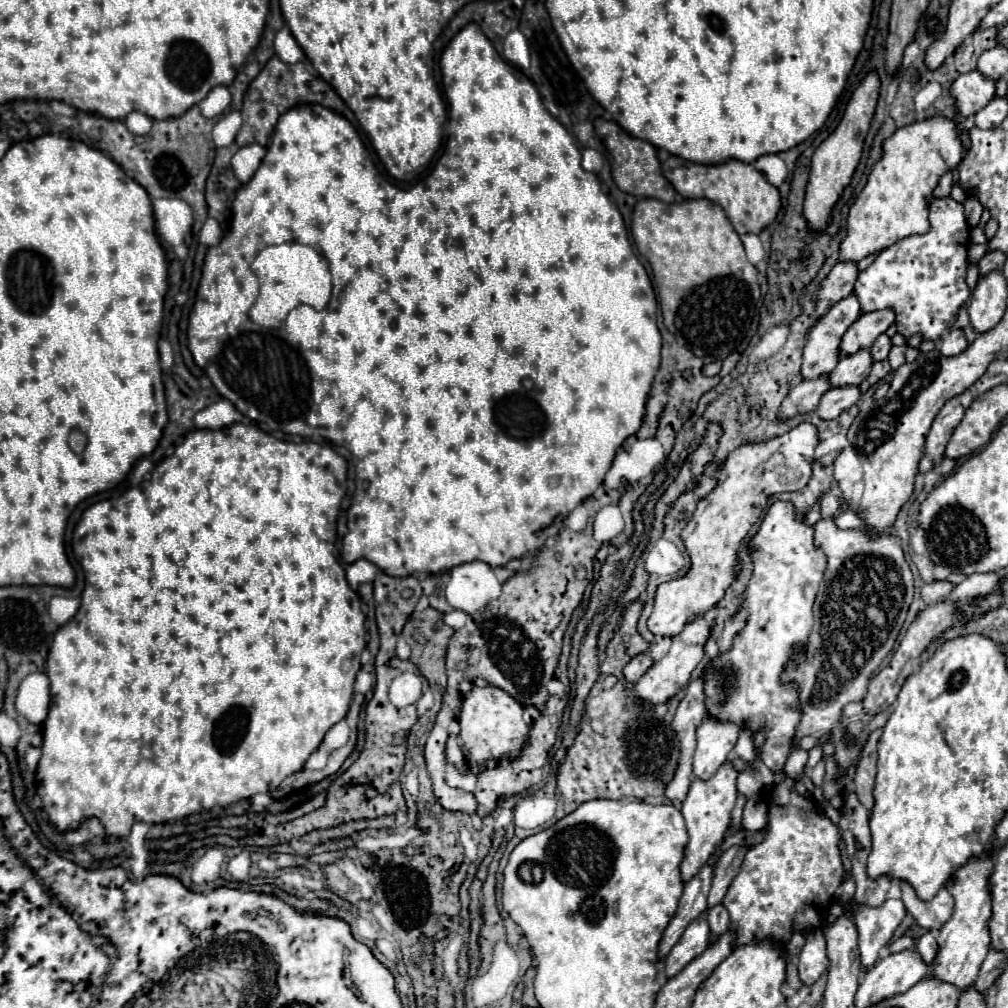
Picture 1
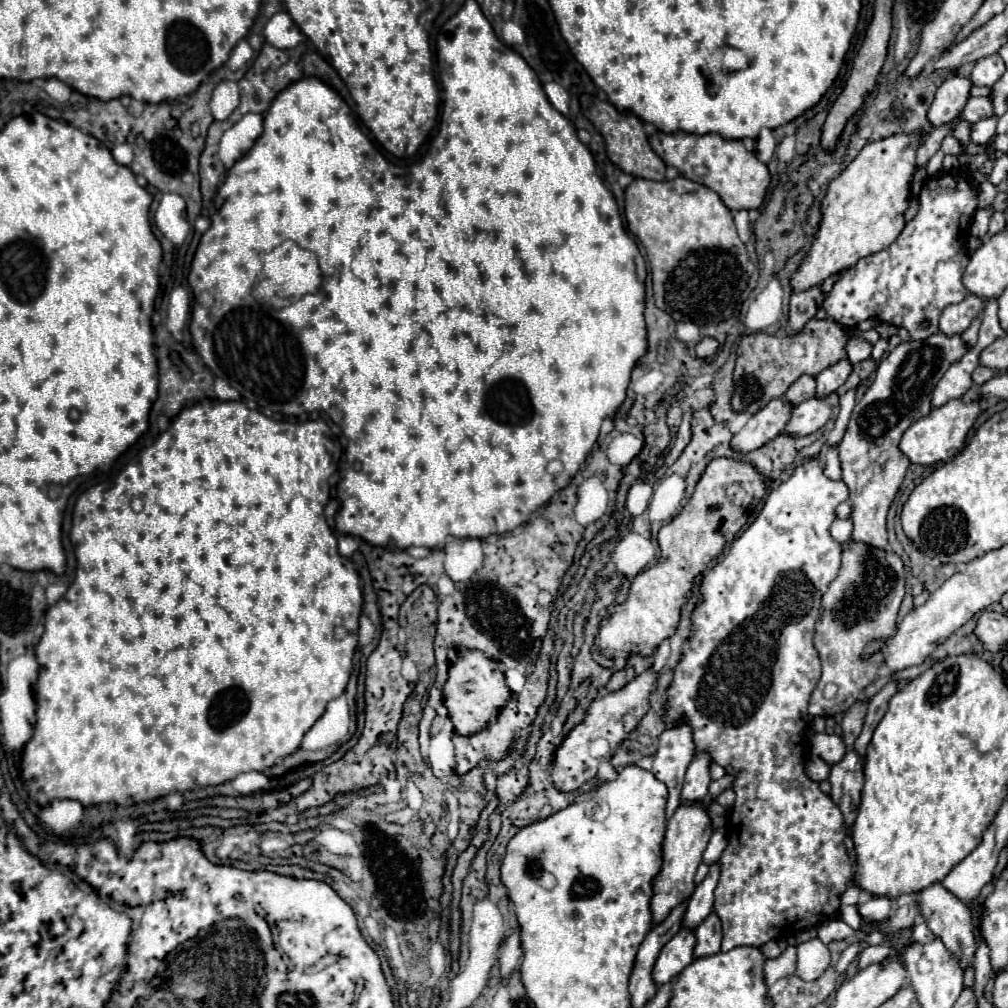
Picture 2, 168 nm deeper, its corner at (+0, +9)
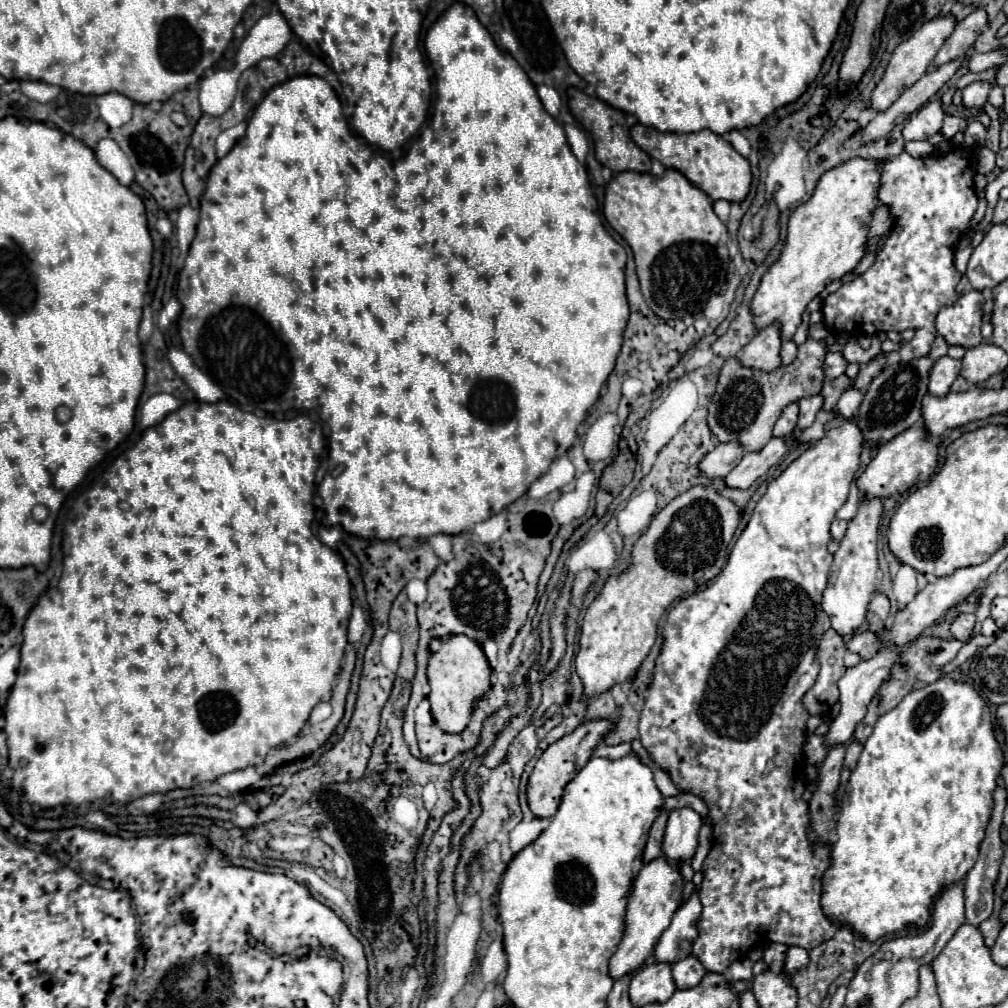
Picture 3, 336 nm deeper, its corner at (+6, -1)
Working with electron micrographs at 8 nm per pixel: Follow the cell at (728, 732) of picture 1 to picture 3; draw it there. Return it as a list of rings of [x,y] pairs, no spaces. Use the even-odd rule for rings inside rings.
[[[690,807],[670,811],[666,835],[662,843],[662,853],[670,863],[678,865],[694,855],[698,845],[700,825],[702,825],[702,817]]]

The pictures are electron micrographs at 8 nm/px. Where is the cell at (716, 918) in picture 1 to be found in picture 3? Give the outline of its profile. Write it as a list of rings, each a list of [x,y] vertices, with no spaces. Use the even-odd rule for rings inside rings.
[[[688,953],[684,959],[676,961],[674,967],[672,967],[672,975],[674,975],[674,981],[676,981],[678,989],[686,989],[686,987],[698,985],[702,981],[704,973],[706,973],[704,965],[692,953]]]

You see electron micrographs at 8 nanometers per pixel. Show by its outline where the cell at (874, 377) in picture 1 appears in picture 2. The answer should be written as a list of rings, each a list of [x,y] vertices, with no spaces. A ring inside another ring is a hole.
[[[866,359],[866,361],[860,361],[858,365],[854,365],[852,367],[852,373],[848,375],[848,379],[846,379],[846,383],[836,391],[838,395],[844,395],[848,389],[852,389],[852,387],[858,387],[862,381],[866,381],[872,373],[874,373],[874,369],[876,369],[876,363],[872,361],[872,359]]]

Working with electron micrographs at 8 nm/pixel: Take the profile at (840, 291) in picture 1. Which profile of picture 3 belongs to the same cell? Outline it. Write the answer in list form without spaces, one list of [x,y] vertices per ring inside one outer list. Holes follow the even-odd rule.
[[[774,321],[766,329],[762,329],[738,355],[742,365],[756,367],[762,371],[772,371],[782,365],[780,357],[782,349],[782,331],[780,323]]]

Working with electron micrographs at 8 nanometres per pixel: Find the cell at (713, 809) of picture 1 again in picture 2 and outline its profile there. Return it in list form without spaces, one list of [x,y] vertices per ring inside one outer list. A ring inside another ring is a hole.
[[[708,803],[704,805],[680,805],[674,813],[674,817],[666,825],[666,835],[662,841],[662,867],[658,875],[652,881],[652,899],[650,899],[650,913],[652,913],[652,925],[656,927],[660,921],[668,917],[668,913],[678,907],[682,901],[686,901],[694,889],[694,875],[702,861],[702,853],[708,845],[708,839],[712,835],[712,825],[708,819]]]

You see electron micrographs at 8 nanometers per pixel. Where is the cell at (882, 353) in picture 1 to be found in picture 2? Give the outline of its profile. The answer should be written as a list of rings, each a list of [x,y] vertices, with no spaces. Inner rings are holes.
[[[862,337],[848,339],[848,343],[846,343],[844,349],[846,349],[846,359],[848,359],[852,365],[868,359],[870,353],[872,353],[872,345],[870,345],[868,341],[864,341]]]

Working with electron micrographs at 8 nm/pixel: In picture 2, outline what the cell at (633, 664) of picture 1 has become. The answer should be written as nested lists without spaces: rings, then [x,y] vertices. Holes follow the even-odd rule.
[[[626,667],[626,669],[622,669],[622,671],[616,671],[616,673],[610,677],[606,689],[608,689],[608,691],[618,691],[618,689],[622,689],[626,683],[630,683],[632,679],[634,679],[634,669],[632,669],[632,667]]]

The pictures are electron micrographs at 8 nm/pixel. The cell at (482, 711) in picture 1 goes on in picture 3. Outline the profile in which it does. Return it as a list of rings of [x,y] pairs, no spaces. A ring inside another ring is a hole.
[[[452,635],[440,641],[440,651],[432,653],[428,663],[428,681],[430,681],[430,695],[428,701],[432,705],[432,717],[442,731],[450,735],[458,735],[468,725],[476,701],[490,689],[490,665],[482,651],[482,647],[468,639],[466,635]]]

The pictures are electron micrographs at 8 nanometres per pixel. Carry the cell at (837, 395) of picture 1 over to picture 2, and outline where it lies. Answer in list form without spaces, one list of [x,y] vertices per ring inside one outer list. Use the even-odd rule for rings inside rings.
[[[832,393],[824,399],[808,399],[802,405],[794,407],[790,421],[782,429],[782,433],[790,437],[804,437],[818,429],[822,429],[834,415],[834,409],[838,407],[838,395]]]

